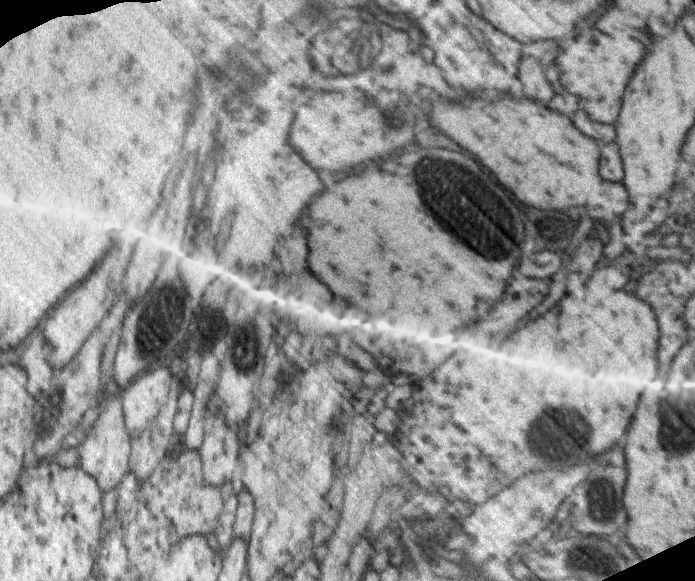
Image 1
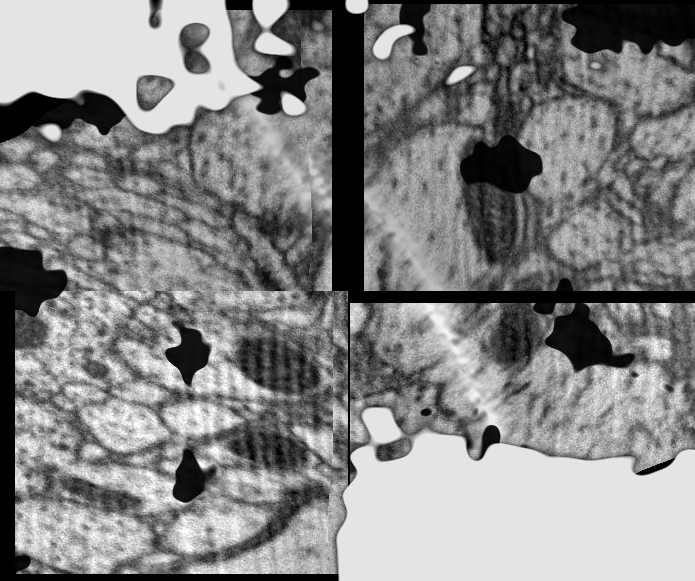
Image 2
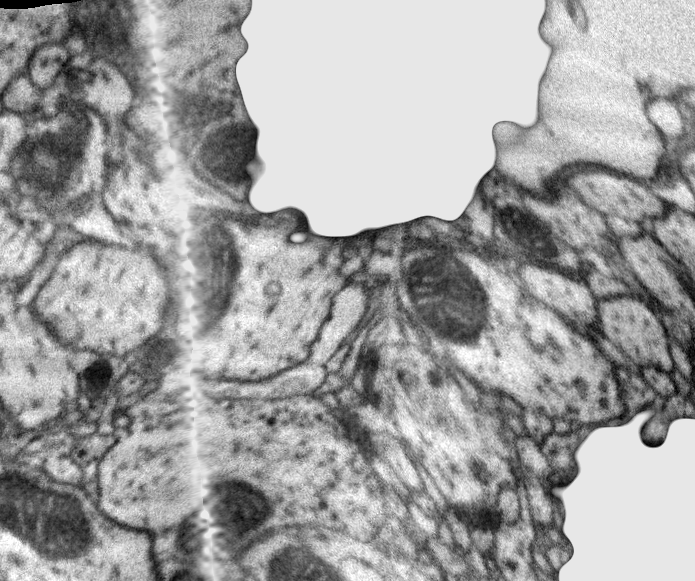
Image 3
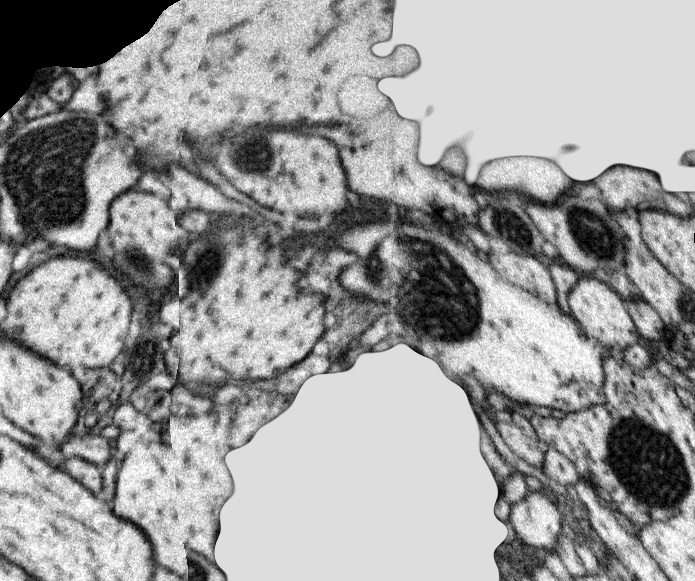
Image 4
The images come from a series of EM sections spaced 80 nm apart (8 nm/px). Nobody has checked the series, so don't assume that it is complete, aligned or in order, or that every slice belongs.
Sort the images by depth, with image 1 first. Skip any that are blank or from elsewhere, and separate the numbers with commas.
1, 2, 3, 4

